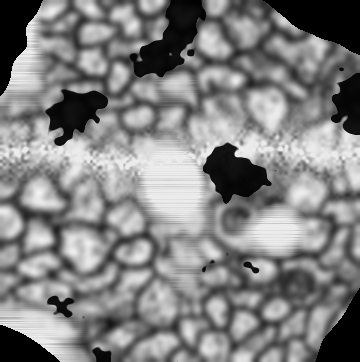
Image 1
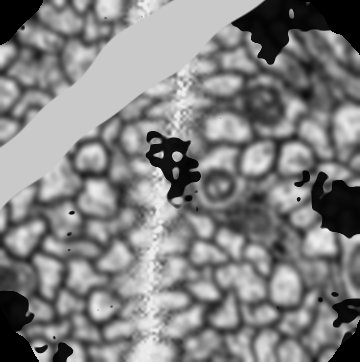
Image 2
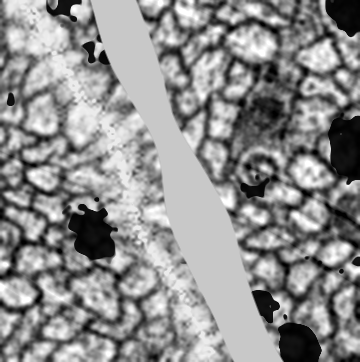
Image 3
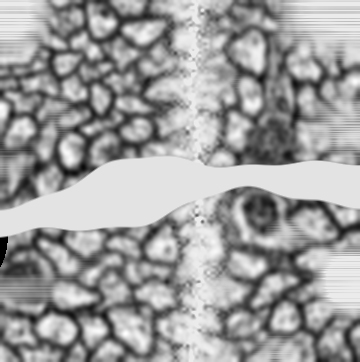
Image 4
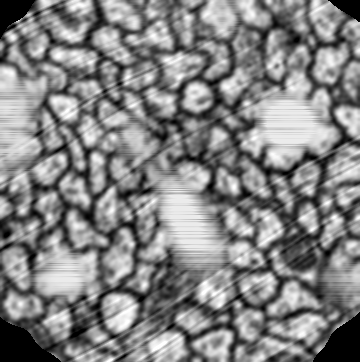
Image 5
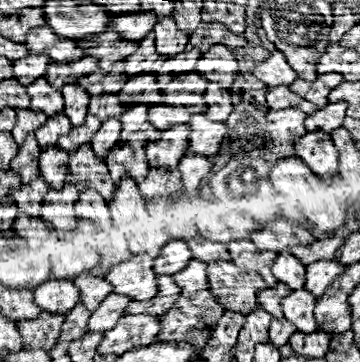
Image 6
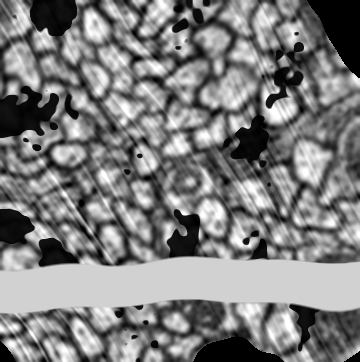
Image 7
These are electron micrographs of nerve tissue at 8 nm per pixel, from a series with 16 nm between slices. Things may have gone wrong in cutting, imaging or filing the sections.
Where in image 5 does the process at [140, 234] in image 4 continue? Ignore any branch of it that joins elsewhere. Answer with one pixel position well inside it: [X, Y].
[90, 130]

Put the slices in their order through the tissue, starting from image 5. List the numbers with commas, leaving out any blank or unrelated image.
5, 7, 3, 2, 6, 1, 4

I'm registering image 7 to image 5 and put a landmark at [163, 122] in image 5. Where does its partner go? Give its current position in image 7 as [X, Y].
[98, 131]

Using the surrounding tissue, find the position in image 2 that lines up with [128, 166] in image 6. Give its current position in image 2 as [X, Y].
[170, 270]

